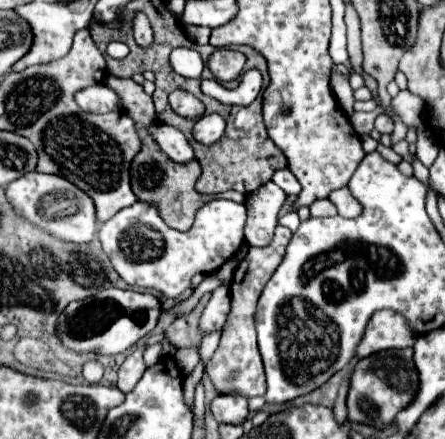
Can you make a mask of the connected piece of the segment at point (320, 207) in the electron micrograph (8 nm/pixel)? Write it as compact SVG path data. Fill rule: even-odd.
M318 199L310 205L310 215L312 217L330 217L330 215L336 215L336 207L330 199Z

